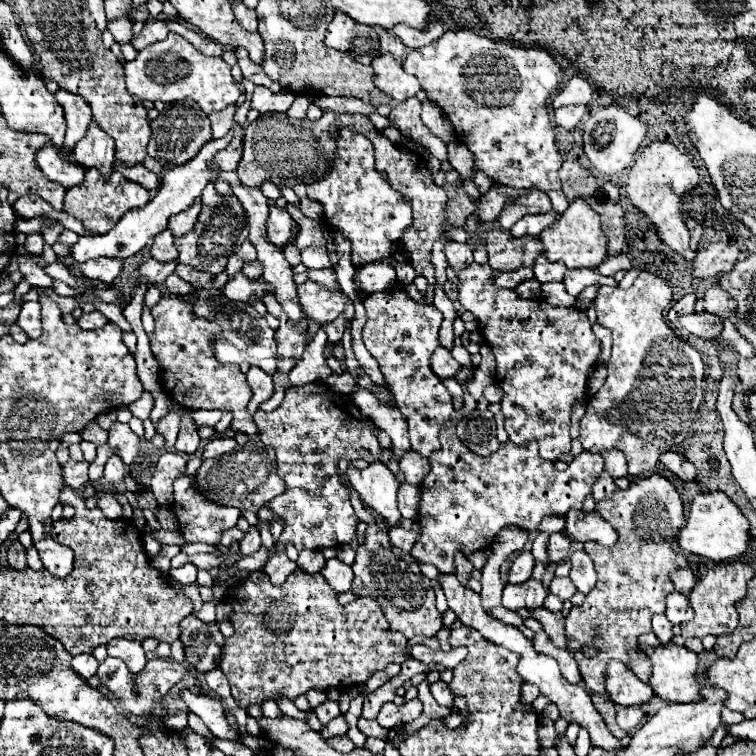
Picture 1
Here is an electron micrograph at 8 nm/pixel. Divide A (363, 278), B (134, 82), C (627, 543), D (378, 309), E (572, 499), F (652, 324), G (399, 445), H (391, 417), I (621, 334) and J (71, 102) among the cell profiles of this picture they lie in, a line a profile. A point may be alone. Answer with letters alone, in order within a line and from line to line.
A
B
C
D
E
F I
G H
J

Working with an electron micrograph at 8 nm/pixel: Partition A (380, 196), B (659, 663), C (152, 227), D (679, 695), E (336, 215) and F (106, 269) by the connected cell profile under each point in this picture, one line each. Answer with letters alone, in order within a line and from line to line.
A E
B D
C
F

